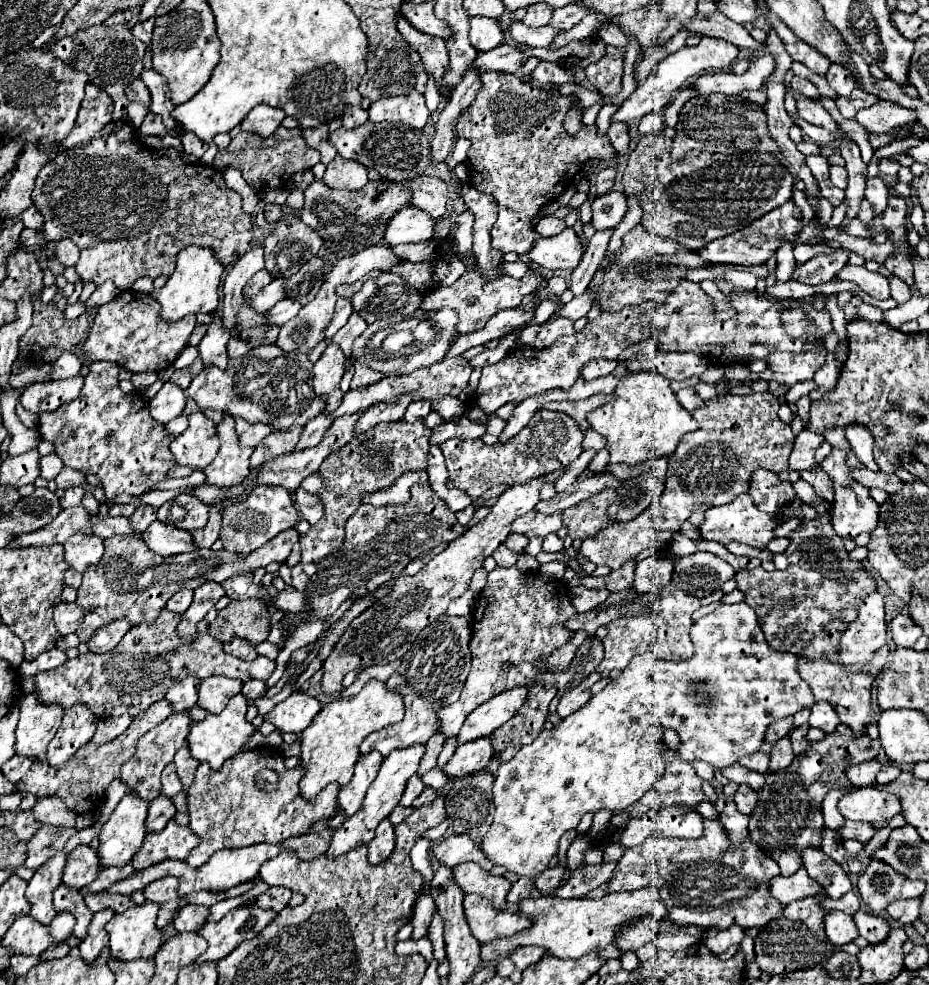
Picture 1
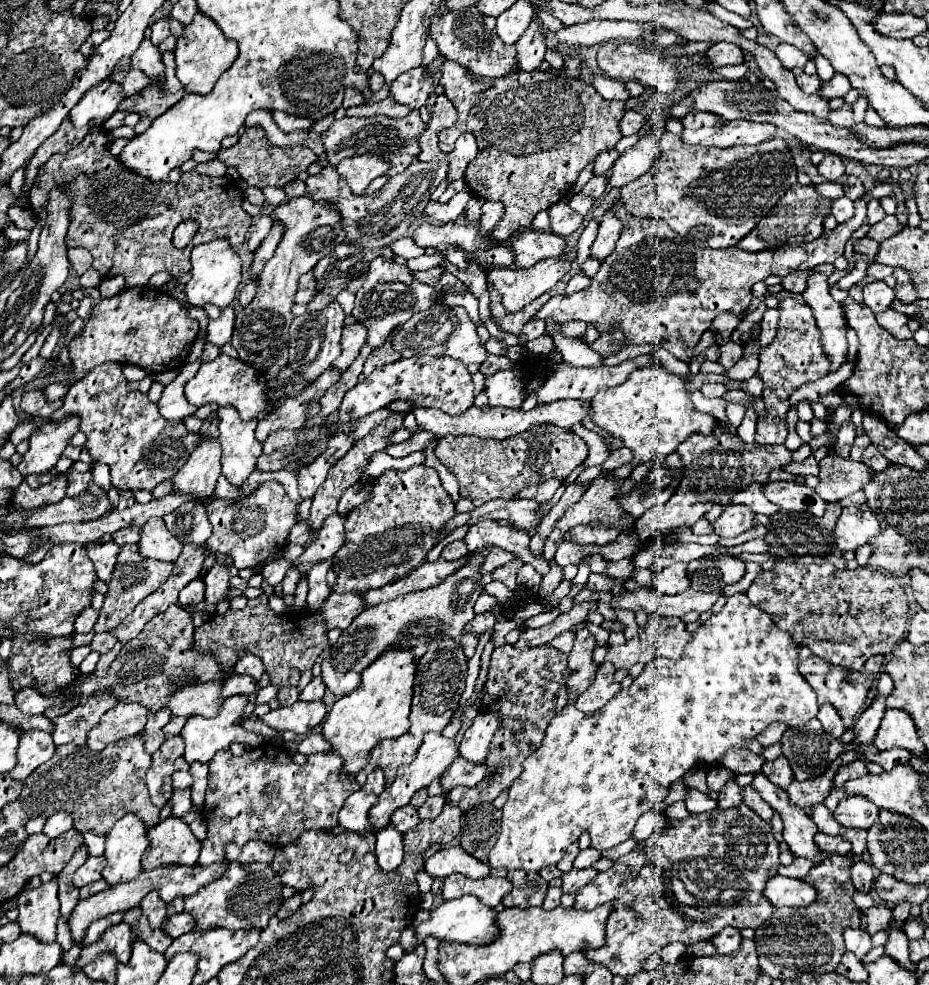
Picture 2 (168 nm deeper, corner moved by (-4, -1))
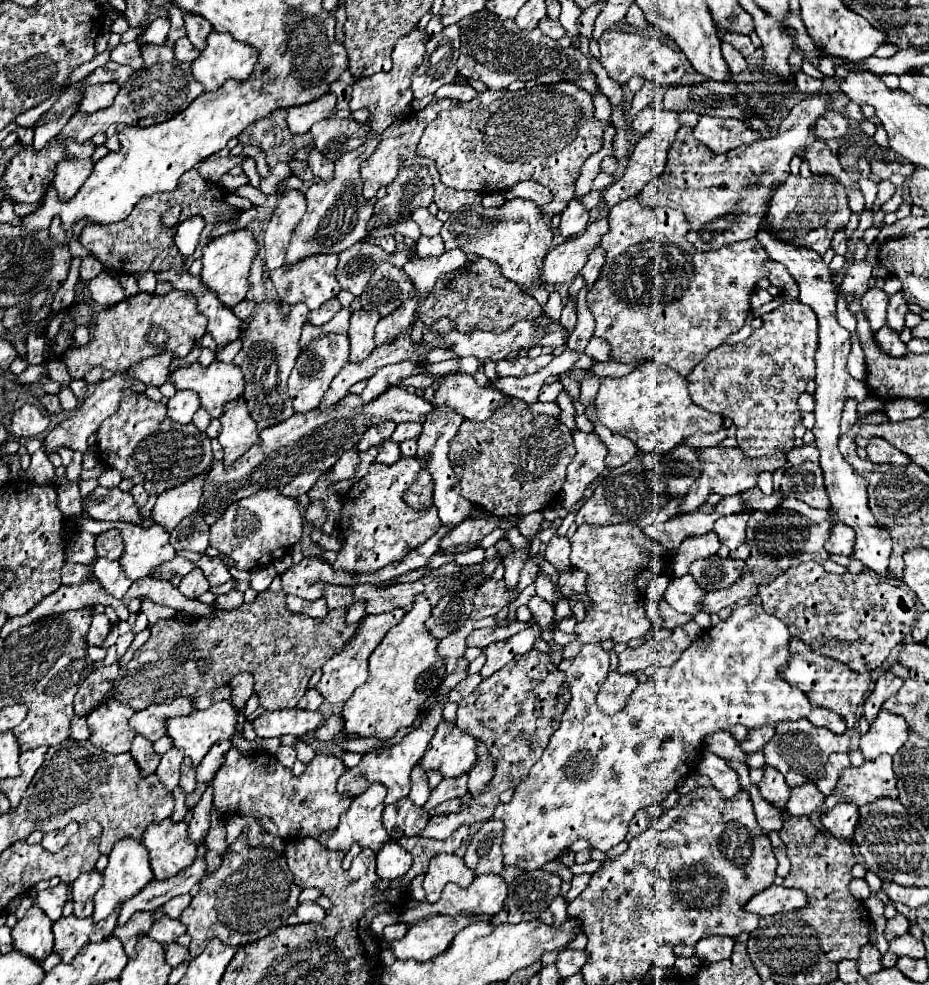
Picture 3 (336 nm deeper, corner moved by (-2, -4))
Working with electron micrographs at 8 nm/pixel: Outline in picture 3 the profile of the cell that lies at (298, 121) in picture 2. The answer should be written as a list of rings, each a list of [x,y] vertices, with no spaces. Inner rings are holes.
[[[325,94],[323,98],[317,98],[315,102],[309,102],[305,106],[297,106],[297,108],[289,108],[287,110],[287,124],[289,130],[295,134],[305,134],[309,132],[309,128],[327,118],[329,114],[335,112],[335,102],[337,98],[333,94]]]

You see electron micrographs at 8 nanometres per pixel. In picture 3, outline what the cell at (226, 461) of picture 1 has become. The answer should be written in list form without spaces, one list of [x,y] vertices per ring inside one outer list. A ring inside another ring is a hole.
[[[243,396],[239,400],[227,402],[223,410],[225,412],[219,418],[223,424],[223,430],[217,440],[225,452],[223,464],[225,468],[229,468],[241,454],[245,454],[253,444],[259,442],[259,436],[257,436],[257,424],[249,416]]]

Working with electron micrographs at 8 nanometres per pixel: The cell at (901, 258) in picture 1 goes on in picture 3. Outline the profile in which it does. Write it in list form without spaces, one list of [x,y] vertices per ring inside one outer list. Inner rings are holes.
[[[897,292],[889,298],[889,306],[887,306],[887,326],[901,334],[905,328],[905,314],[907,314],[907,302],[903,300],[903,294]]]

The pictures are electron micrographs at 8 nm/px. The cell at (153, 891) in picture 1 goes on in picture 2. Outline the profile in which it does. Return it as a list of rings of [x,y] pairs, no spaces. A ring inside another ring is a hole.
[[[151,891],[151,893],[141,901],[141,909],[143,909],[143,913],[149,917],[149,925],[151,925],[153,929],[159,929],[159,927],[165,923],[167,911],[169,911],[167,903],[159,897],[159,891]]]

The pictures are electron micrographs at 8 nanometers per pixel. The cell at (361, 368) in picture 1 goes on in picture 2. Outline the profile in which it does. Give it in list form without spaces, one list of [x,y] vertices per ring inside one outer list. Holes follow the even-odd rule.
[[[391,337],[381,347],[373,349],[373,353],[367,357],[367,363],[365,363],[365,369],[363,369],[363,375],[365,377],[369,377],[377,367],[387,365],[387,363],[393,363],[393,361],[397,361],[401,357],[401,353],[397,353],[397,351],[391,349],[389,341],[391,341]]]

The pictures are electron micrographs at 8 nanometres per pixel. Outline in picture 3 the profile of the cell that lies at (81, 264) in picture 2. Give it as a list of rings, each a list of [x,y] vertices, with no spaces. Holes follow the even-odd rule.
[[[89,256],[89,258],[83,260],[83,264],[81,264],[81,280],[83,280],[83,282],[93,280],[93,278],[99,276],[101,272],[103,272],[103,266],[101,266],[101,262],[99,262],[97,258]]]

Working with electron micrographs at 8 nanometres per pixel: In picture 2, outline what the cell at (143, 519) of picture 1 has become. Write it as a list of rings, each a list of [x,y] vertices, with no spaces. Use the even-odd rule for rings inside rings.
[[[127,525],[127,527],[119,529],[119,531],[113,535],[113,541],[117,541],[117,545],[123,545],[123,543],[137,543],[137,541],[139,541],[139,535],[141,535],[141,529],[139,529],[139,527]]]

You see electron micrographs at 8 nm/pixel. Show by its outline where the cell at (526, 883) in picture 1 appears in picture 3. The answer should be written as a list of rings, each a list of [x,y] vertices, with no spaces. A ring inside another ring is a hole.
[[[533,870],[519,874],[509,884],[509,896],[501,914],[493,916],[493,924],[537,920],[541,910],[545,910],[555,896],[559,896],[561,878],[545,870]]]

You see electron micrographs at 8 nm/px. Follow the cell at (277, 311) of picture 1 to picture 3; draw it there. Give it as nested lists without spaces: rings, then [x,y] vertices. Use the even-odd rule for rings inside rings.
[[[335,297],[325,302],[318,310],[309,314],[309,322],[313,325],[321,326],[329,322],[333,316],[341,309],[339,300]]]

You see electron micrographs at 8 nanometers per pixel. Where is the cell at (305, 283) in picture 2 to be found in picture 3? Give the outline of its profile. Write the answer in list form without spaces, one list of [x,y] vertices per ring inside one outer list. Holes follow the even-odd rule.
[[[313,254],[313,256],[307,256],[289,267],[271,270],[269,278],[282,301],[288,304],[305,302],[309,306],[309,310],[317,310],[325,300],[335,298],[341,292],[341,286],[335,278],[337,264],[339,264],[337,254]]]

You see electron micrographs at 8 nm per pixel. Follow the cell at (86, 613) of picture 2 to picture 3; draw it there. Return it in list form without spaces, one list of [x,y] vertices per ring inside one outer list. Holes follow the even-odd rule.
[[[95,614],[93,622],[91,622],[91,628],[89,628],[89,634],[87,634],[89,646],[101,646],[103,640],[107,638],[109,630],[111,630],[109,626],[111,626],[111,622],[105,614]]]

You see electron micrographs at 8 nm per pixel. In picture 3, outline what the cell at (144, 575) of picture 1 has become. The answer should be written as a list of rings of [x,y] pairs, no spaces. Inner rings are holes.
[[[315,500],[307,510],[305,510],[305,520],[307,524],[315,526],[315,528],[321,528],[327,520],[327,508],[323,506],[321,500]]]

